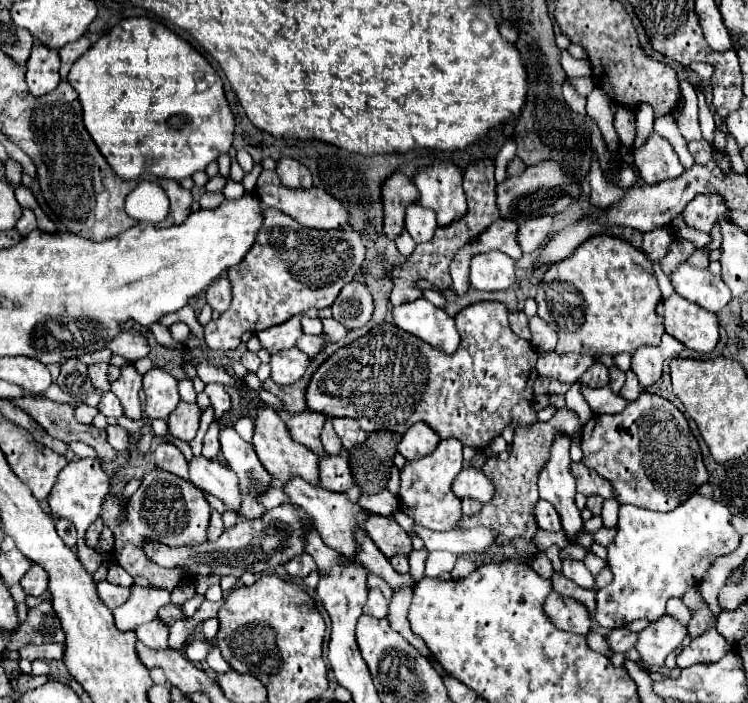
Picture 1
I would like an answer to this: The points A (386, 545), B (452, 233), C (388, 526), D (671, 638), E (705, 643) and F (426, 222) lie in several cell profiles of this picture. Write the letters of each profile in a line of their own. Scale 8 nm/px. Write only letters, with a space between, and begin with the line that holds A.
A C
B
D
E
F

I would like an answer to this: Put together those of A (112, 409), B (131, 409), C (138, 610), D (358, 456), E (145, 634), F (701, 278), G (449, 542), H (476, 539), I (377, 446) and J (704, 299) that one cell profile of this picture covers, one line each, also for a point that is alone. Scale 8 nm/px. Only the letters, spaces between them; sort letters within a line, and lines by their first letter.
A
B
C
D I
E
F J
G H

